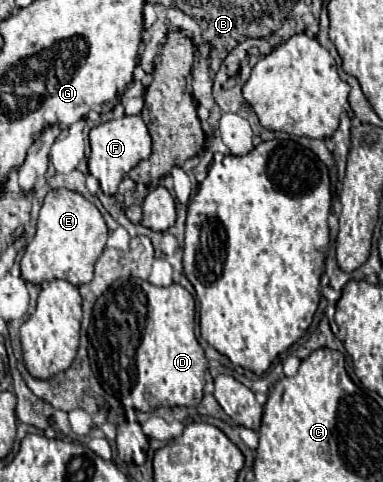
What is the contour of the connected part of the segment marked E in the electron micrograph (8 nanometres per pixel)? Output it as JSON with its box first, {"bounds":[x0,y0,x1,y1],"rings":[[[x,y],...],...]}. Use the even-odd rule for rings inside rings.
{"bounds":[19,188,107,286],"rings":[[[67,188],[51,190],[45,196],[45,202],[39,212],[37,234],[27,244],[25,254],[19,262],[21,276],[25,282],[31,282],[35,286],[41,286],[43,282],[51,282],[57,278],[63,278],[73,286],[89,284],[93,278],[95,262],[105,250],[105,242],[107,224],[95,204]]]}

